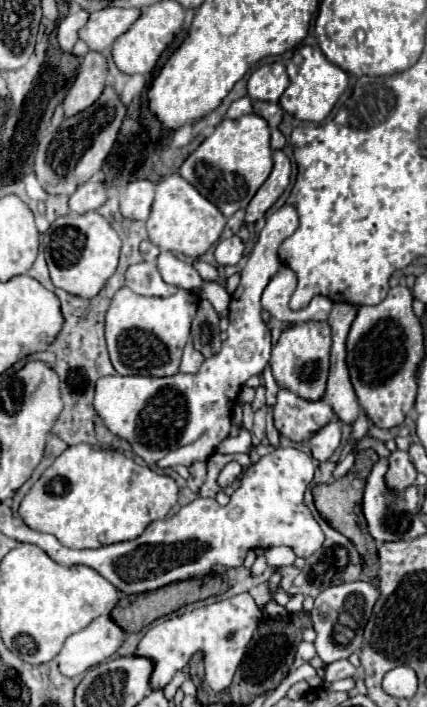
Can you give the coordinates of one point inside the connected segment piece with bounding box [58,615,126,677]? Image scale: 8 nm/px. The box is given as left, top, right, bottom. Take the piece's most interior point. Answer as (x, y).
(102, 638)

